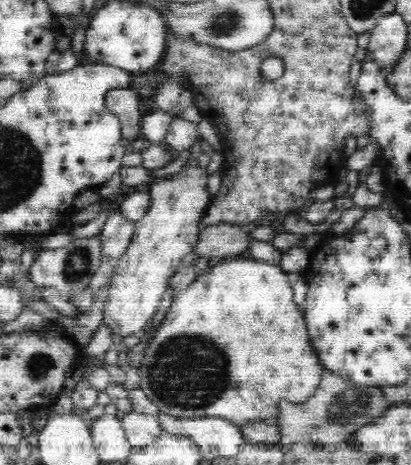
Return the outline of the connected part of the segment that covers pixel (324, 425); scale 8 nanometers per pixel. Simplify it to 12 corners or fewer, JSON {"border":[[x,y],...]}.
{"border":[[325,371],[307,402],[279,404],[279,444],[350,440],[393,405]]}

